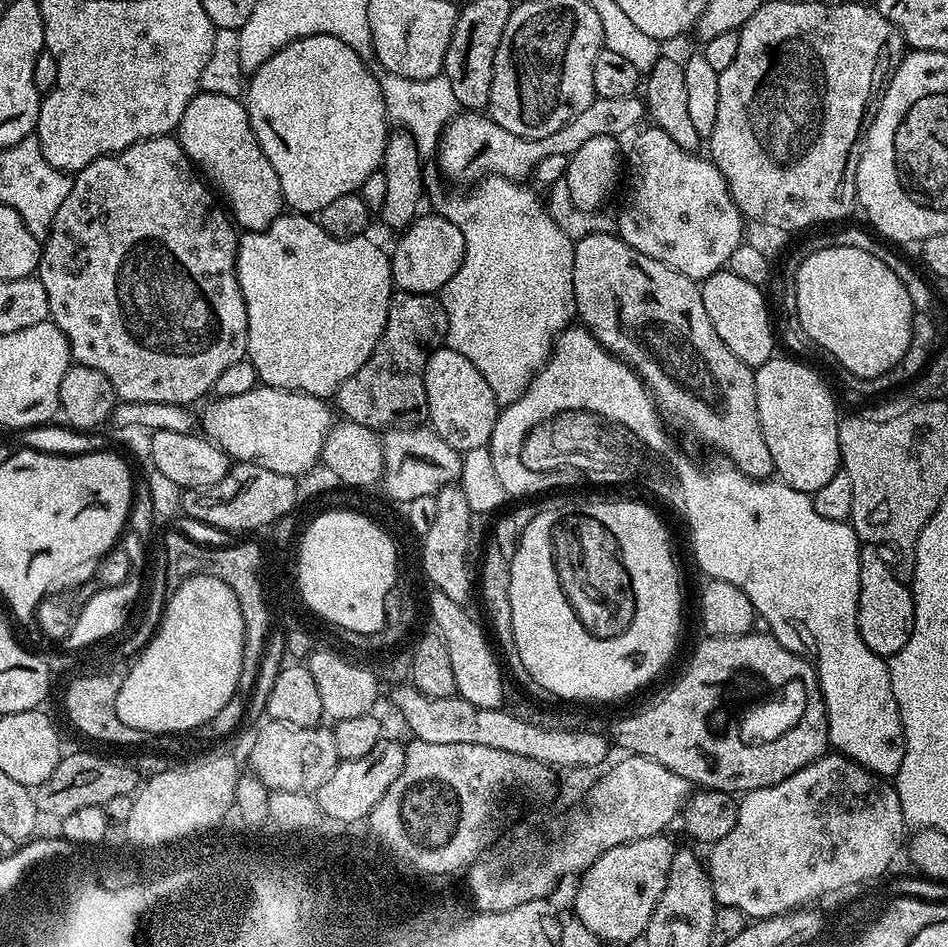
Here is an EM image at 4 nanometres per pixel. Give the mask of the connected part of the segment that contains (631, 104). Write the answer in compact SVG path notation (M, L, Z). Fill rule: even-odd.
M639 95L626 98L597 96L590 106L586 106L586 110L582 110L582 114L566 122L562 130L546 134L546 138L522 138L518 134L510 134L510 130L498 126L498 122L494 122L491 115L464 110L453 116L452 121L445 126L444 132L440 135L438 145L440 168L452 180L479 182L489 175L505 176L508 180L524 182L535 173L538 162L549 154L572 157L590 138L604 133L624 138L628 131L631 133L639 129L645 123L643 120L646 120L646 105Z

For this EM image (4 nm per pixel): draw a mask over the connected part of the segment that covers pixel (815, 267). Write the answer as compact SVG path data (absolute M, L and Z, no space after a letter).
M852 246L818 249L801 262L796 292L802 329L855 378L869 380L886 374L906 354L914 309L906 286L882 258Z

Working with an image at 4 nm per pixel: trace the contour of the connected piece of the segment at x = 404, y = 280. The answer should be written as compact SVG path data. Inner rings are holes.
M421 214L399 233L396 249L391 249L392 282L401 292L439 293L454 278L464 261L462 230L444 216Z

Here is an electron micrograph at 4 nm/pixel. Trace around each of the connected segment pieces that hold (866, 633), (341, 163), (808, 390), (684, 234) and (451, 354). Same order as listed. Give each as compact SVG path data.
M864 546L860 549L860 593L858 594L858 630L862 634L862 642L876 658L891 658L906 646L906 638L910 638L910 630L914 626L914 598L912 589L898 575L897 569L891 568L880 557L881 549L876 546Z
M314 34L290 42L278 50L246 84L246 107L250 126L270 158L282 186L285 205L296 214L318 214L342 194L359 192L370 174L381 171L390 131L388 111L376 73L346 42L330 34Z
M773 358L755 369L756 397L758 398L758 418L762 426L762 434L766 438L766 447L770 450L770 458L775 475L784 483L799 492L813 493L822 490L836 472L841 471L839 450L840 420L836 416L836 400L824 380L815 372L815 367L807 368L807 363L796 358L779 360Z
M655 126L645 127L637 131L635 136L632 153L626 156L628 205L620 212L618 235L630 247L638 250L638 254L646 254L646 258L654 258L678 270L678 274L686 274L686 278L703 282L710 278L710 274L721 271L727 265L730 254L738 250L745 239L745 217L730 194L726 178L722 178L718 166L711 159L704 157L703 160L696 152L682 150L682 146L678 146L670 134Z
M441 346L430 354L424 367L424 385L428 399L427 419L433 432L461 454L487 448L494 430L498 401L490 382L482 378L478 366L470 358L462 358L454 349Z

